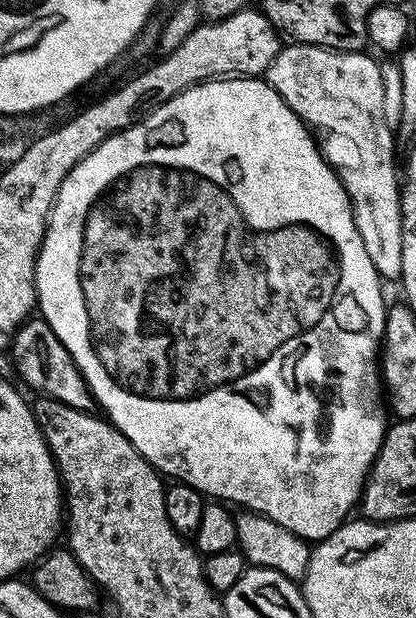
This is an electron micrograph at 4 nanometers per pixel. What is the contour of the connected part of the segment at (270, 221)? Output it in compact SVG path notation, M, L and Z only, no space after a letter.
M231 76L190 86L184 93L178 94L160 108L147 114L141 122L135 122L127 130L122 130L111 138L105 138L92 153L84 156L84 160L80 160L80 164L72 168L64 184L60 184L54 201L54 209L51 210L46 223L46 235L38 253L38 263L34 269L34 287L38 290L36 306L41 317L51 326L52 332L71 354L72 360L77 364L87 382L87 388L90 389L95 403L100 410L102 406L101 413L152 463L155 470L161 472L167 479L177 480L196 488L207 499L221 500L235 507L242 506L238 508L245 508L255 514L268 516L268 520L276 520L276 524L288 528L288 532L296 532L296 536L306 539L311 544L317 544L323 538L332 536L332 532L340 529L342 523L351 517L350 509L353 506L355 509L359 505L362 489L366 487L366 477L370 474L370 466L380 452L382 437L386 435L388 419L382 415L384 387L380 381L378 359L380 347L383 345L388 307L386 302L382 303L382 286L384 287L383 279L378 277L376 268L372 268L372 256L368 256L368 251L364 248L364 240L360 240L360 232L356 228L354 219L354 209L344 184L338 178L338 173L326 162L315 135L311 133L306 123L296 116L296 112L292 112L292 108L288 108L286 101L271 88L269 82L258 76L253 78Z

